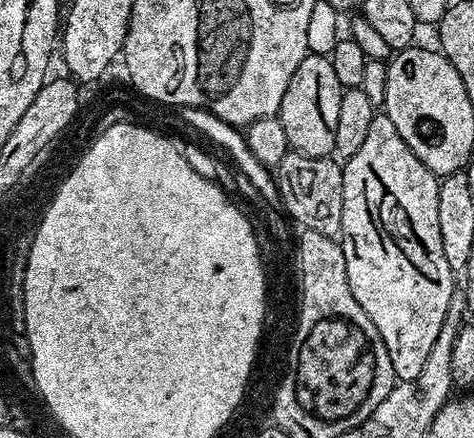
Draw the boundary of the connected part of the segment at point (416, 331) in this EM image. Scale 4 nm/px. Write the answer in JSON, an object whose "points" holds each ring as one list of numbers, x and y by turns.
{"points":[[375,114,360,150,342,164,342,181,344,214,340,243,352,298,360,302,372,326,380,330,380,338,384,338,384,346,388,346,388,358,392,358,395,377,415,380,432,346,436,346,436,338,440,338,440,326,444,326,448,302,452,302,456,290,456,274,444,259,444,242,440,242,440,217,436,211,439,177,412,154,408,142,400,138,400,130,396,130,392,118]]}

